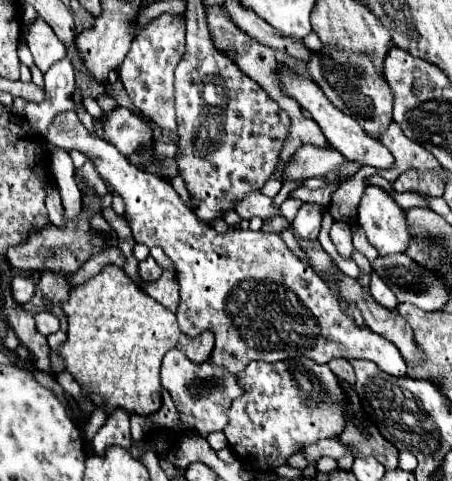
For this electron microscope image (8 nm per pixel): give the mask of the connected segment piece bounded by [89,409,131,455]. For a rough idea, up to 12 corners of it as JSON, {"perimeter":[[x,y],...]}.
{"perimeter":[[115,409],[89,441],[99,455],[111,445],[131,447],[129,413]]}

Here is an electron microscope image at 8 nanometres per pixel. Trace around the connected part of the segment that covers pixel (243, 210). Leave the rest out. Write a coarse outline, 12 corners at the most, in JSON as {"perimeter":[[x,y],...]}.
{"perimeter":[[259,191],[235,203],[243,219],[281,215],[273,201]]}

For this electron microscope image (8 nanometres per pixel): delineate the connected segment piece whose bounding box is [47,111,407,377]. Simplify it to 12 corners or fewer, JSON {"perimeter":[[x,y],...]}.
{"perimeter":[[75,111],[47,141],[91,155],[135,241],[181,287],[213,363],[363,357],[405,377],[277,233],[197,219]]}

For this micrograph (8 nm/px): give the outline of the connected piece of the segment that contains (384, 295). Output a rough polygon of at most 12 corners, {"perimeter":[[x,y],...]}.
{"perimeter":[[373,273],[371,295],[387,309],[399,303],[391,289]]}

